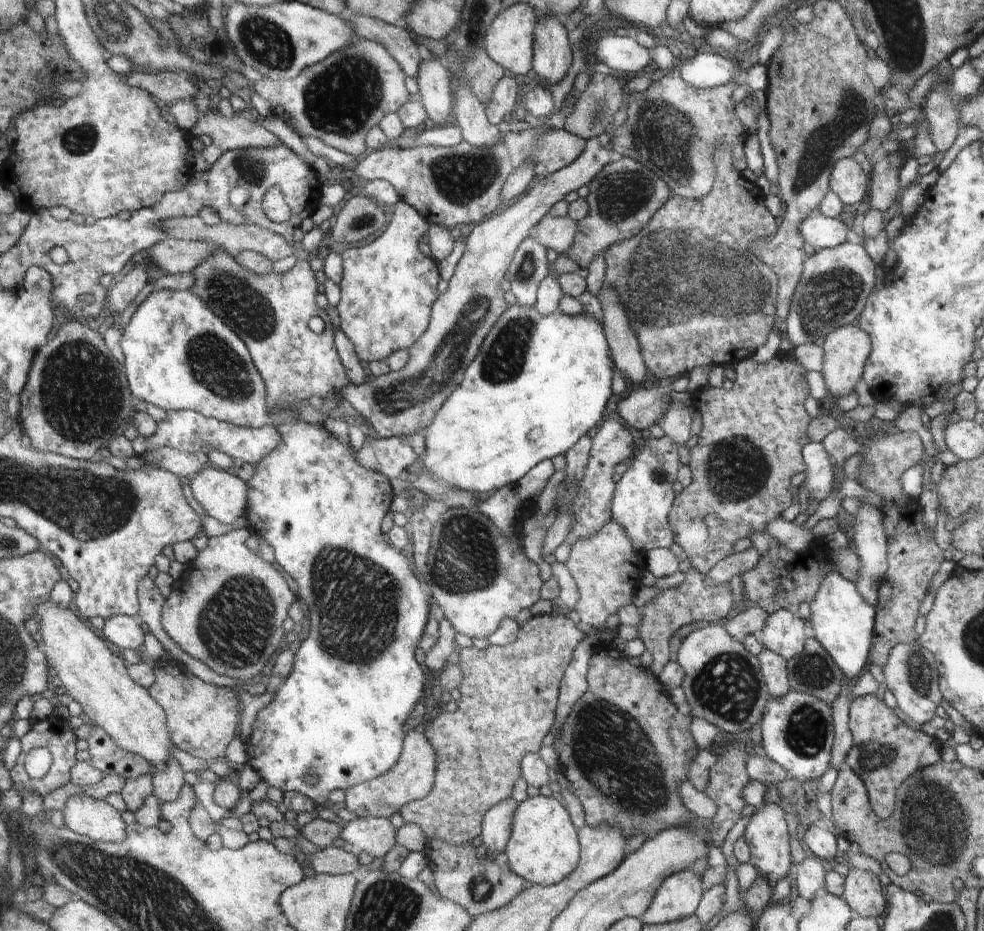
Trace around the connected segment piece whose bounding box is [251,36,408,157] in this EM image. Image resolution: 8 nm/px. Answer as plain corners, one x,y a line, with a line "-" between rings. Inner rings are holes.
356,36
345,49
329,54
324,61
305,66
294,78
275,81
262,77
251,82
251,88
264,100
268,100
271,104
271,114
274,117
292,126
300,136
304,134
316,136
328,146
333,146
347,155
358,157
369,153
366,137
369,136
370,130
378,127
378,123
386,114
397,112
400,106
408,100
408,92
404,86
404,73
397,59
385,46

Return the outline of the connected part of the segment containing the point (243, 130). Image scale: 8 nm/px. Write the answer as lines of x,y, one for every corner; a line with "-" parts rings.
213,109
199,114
191,128
192,137
210,136
212,143
204,147
201,155
210,168
225,152
244,149
263,149
279,145
276,135
260,124
234,114
224,117

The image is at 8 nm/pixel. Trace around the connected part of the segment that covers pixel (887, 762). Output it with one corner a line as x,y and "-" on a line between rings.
876,693
857,697
850,703
849,708
849,729
853,736
853,745
848,752
844,764
850,767
855,774
863,780
869,803
872,810
881,818
888,819
895,809
895,796
897,788
916,771
925,767
931,767
942,762
940,757
942,742
932,735
924,733
920,729
913,729
905,725
888,705
876,697

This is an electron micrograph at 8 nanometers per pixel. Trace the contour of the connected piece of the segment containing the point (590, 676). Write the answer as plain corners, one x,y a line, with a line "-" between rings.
595,649
587,670
586,692
578,698
578,700
573,702
572,708
567,714
564,726
554,737
554,741
551,744
551,747
559,758
559,771
566,777
570,792
574,794
576,800
582,805
586,825
596,826
601,822
614,823
628,834
628,836
644,832
647,838
654,837
656,833
664,831
666,827
672,828
679,827
680,825
689,827
693,825
693,820
696,816
684,806
679,793
679,784
687,779
687,766
698,754
698,747
695,746
692,733
690,732
691,718
688,715
682,716
682,714
676,710
676,706
670,702
668,692
664,692
666,689
663,684
660,684
656,676
652,676
652,674
646,672
644,668
634,668
634,666
630,666
630,662
628,662
624,656
610,658
610,654
604,654
604,652
598,654
598,651

